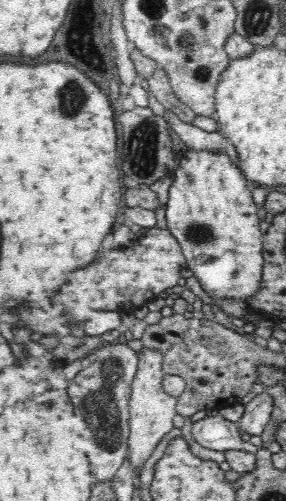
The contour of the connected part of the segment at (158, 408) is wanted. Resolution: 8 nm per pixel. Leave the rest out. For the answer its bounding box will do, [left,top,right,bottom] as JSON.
[127,347,177,471]

